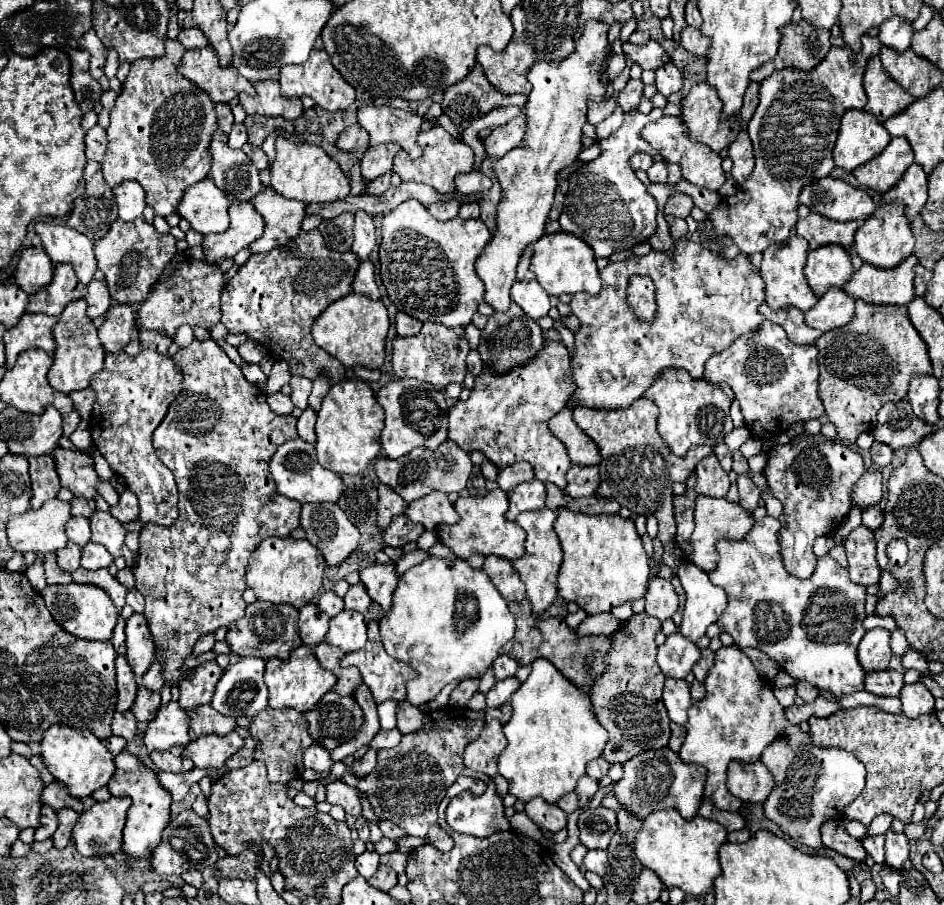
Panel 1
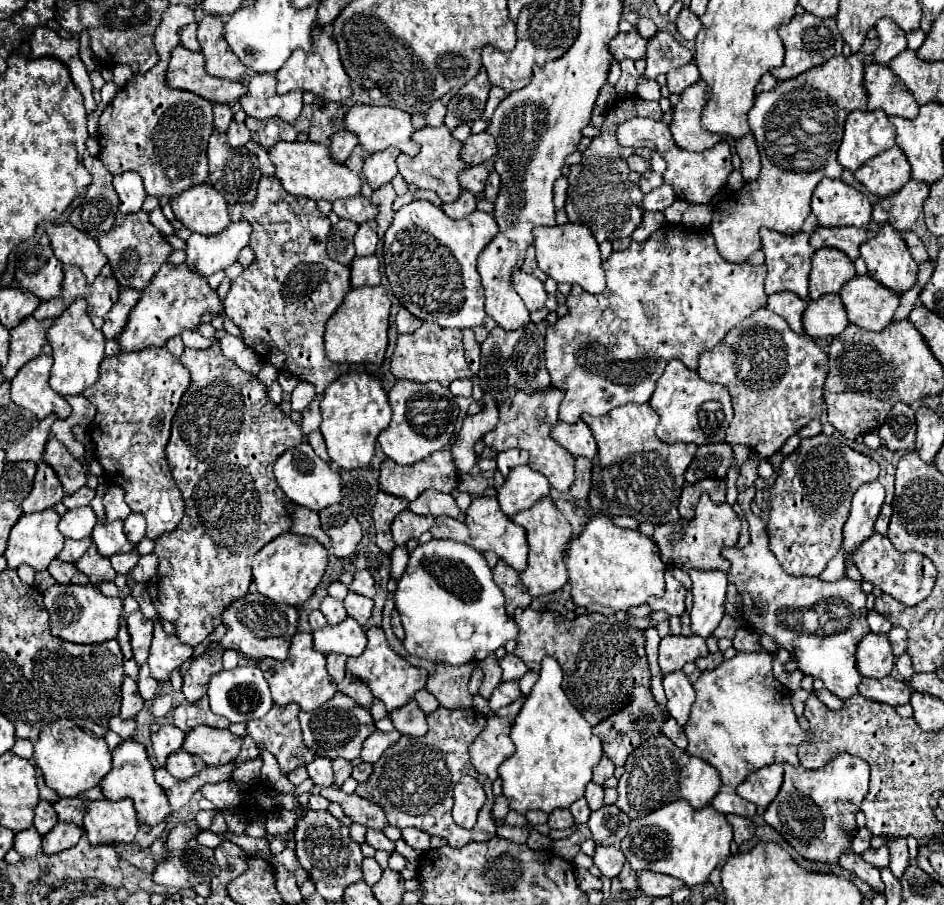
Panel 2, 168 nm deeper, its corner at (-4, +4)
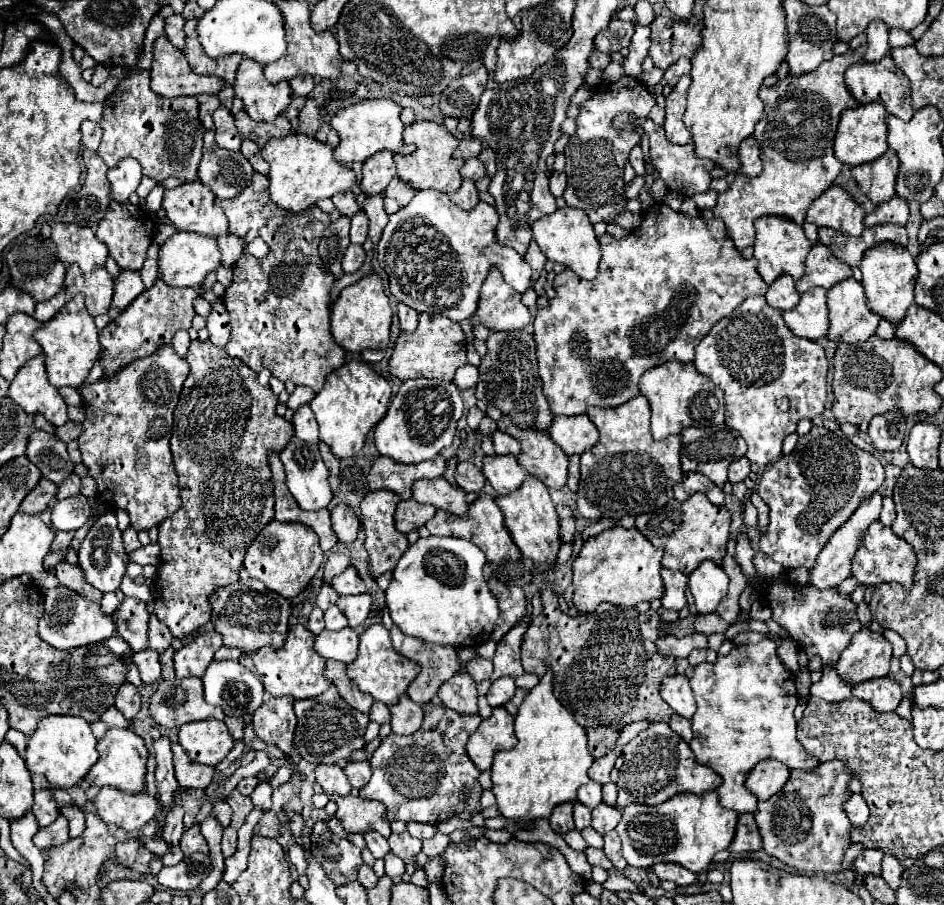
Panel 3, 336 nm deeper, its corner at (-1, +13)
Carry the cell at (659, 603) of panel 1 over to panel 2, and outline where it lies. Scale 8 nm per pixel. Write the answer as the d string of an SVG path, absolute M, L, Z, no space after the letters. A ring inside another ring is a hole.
M666 574L666 592L662 598L650 598L648 604L652 610L662 610L666 614L676 614L680 616L684 612L684 598L686 598L686 588L672 576Z

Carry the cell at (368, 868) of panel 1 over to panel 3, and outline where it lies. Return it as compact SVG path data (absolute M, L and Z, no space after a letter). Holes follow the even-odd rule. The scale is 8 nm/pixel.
M361 865L357 881L359 881L365 889L371 889L371 887L375 887L375 885L377 885L377 881L379 881L379 879L377 879L377 875L373 873L373 869L371 869L369 865Z

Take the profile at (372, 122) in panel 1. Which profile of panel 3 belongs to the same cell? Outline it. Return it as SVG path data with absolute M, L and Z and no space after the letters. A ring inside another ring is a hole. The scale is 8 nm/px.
M367 99L367 101L359 101L351 107L341 109L329 121L329 125L341 137L333 157L341 165L349 165L349 163L365 163L369 157L373 157L375 153L379 153L383 149L387 149L391 153L401 153L401 155L413 153L415 145L403 143L403 123L399 119L399 113L401 113L401 107L397 103L393 103L391 99Z

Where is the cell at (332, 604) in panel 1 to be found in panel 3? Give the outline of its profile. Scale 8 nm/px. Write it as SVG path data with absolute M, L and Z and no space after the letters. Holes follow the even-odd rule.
M333 605L333 607L329 607L329 609L325 611L325 625L327 625L327 629L331 629L331 631L339 631L339 629L345 629L345 627L347 627L345 615L339 611L337 605Z

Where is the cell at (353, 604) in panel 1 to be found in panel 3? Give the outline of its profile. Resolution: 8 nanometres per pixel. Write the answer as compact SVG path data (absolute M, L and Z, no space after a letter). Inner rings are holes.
M363 593L363 595L345 595L345 597L339 597L337 607L349 619L349 627L355 629L357 625L361 625L367 619L369 609L371 609L371 597L367 593Z

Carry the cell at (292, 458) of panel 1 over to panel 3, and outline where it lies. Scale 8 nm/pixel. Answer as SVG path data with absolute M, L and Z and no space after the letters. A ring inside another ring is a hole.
M293 437L281 451L287 473L287 487L301 509L325 509L333 493L329 489L329 471L319 455L317 443L307 443Z

